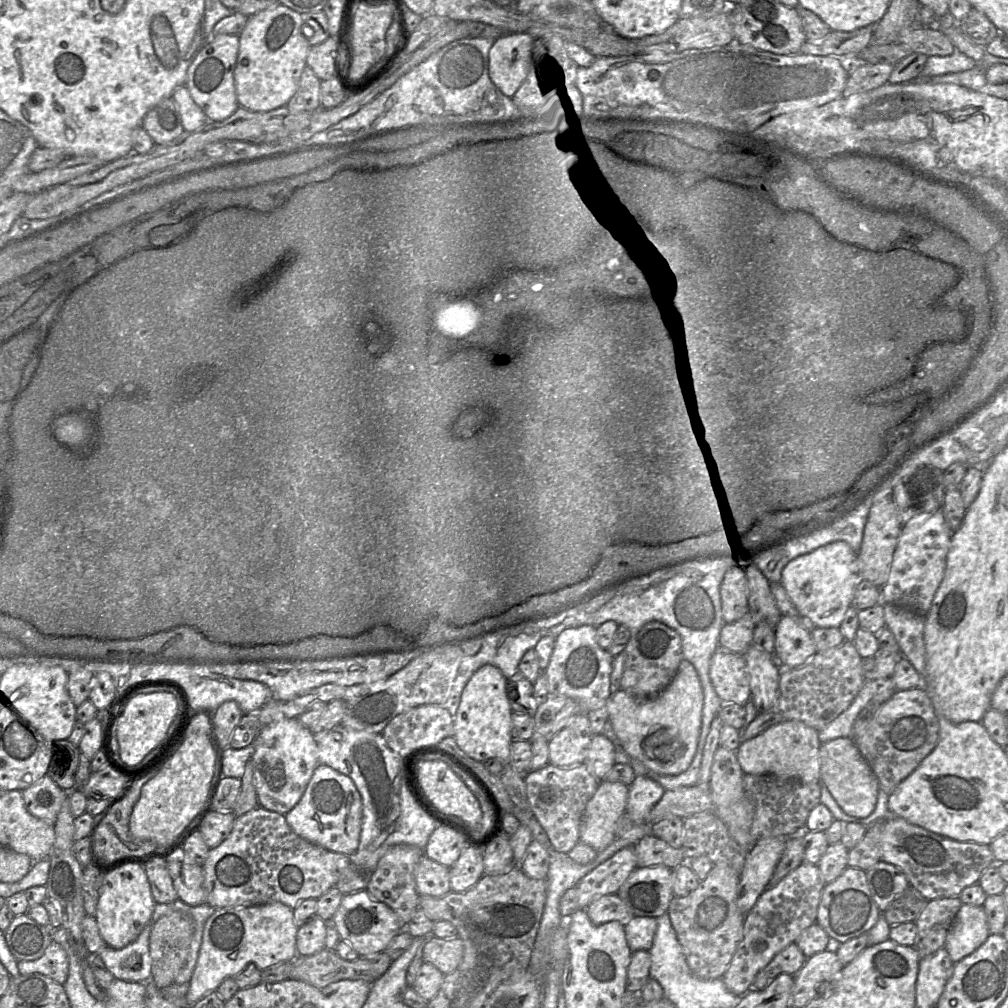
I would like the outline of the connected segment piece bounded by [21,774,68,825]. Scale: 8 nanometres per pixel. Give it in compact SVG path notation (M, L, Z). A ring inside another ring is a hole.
M45 774L21 793L24 806L32 816L54 825L68 792Z

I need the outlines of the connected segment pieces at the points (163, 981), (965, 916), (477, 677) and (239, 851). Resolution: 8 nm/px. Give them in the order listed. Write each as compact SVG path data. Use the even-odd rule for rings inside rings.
M179 912L162 916L152 926L149 938L151 980L159 989L175 983L187 960L193 934L192 919Z
M962 904L947 934L944 948L951 961L957 963L977 950L989 935L984 907Z
M494 665L480 667L465 686L460 705L454 716L453 737L458 746L472 759L484 763L498 759L503 764L499 776L514 806L530 810L526 784L511 766L511 744L513 742L512 708L507 695L508 679Z
M259 805L242 816L236 816L230 835L219 846L210 849L202 865L203 886L207 904L215 909L277 902L295 909L302 901L317 900L330 888L335 887L340 875L350 863L349 856L327 850L297 835L287 823L285 815Z

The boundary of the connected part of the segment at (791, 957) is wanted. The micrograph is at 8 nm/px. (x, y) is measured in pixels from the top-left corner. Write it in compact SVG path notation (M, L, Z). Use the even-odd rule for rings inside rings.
M795 943L788 945L759 970L751 990L761 991L765 989L780 974L796 975L806 959Z

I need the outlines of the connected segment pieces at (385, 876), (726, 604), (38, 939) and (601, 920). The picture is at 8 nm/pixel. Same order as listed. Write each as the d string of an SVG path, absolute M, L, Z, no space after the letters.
M397 845L390 848L378 861L365 890L379 902L385 903L399 917L402 929L411 921L419 909L420 895L416 889L413 870L424 855L424 850L410 845Z
M728 569L721 581L719 593L724 624L735 622L748 613L748 589L743 571Z
M27 913L15 916L4 936L11 954L18 961L39 959L53 941L50 927L39 925Z
M617 894L596 898L589 904L586 911L590 921L595 925L618 921L625 927L634 917L631 909Z

